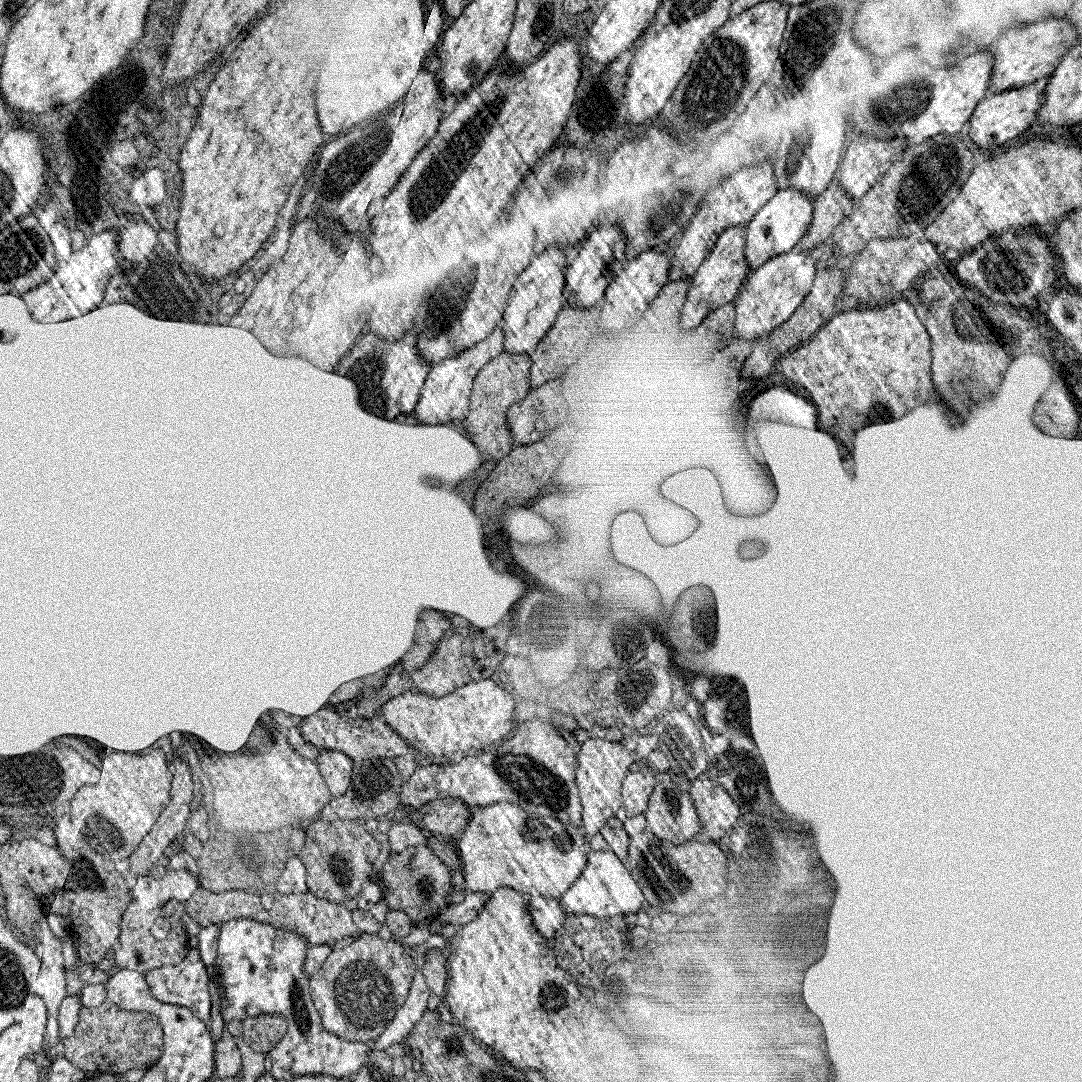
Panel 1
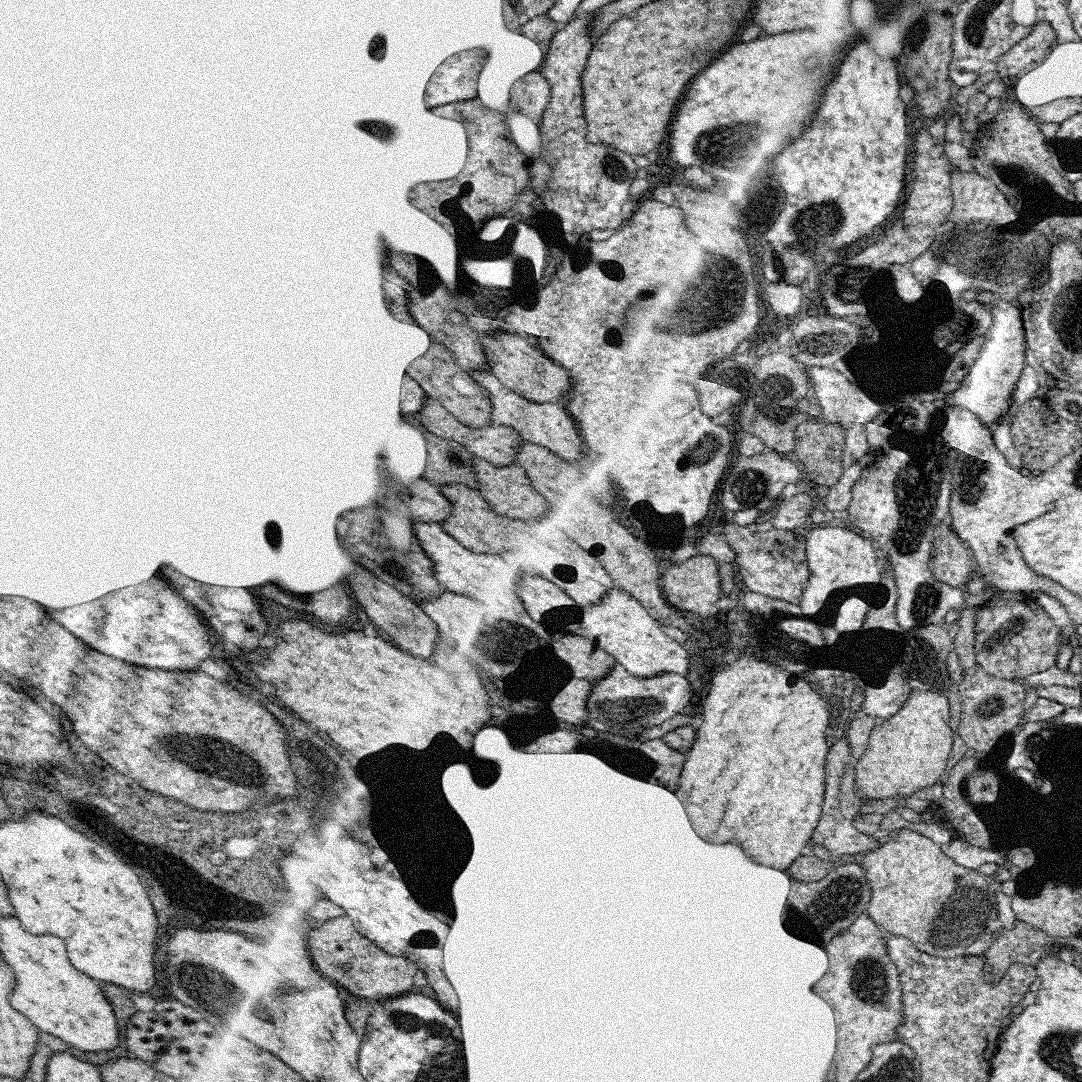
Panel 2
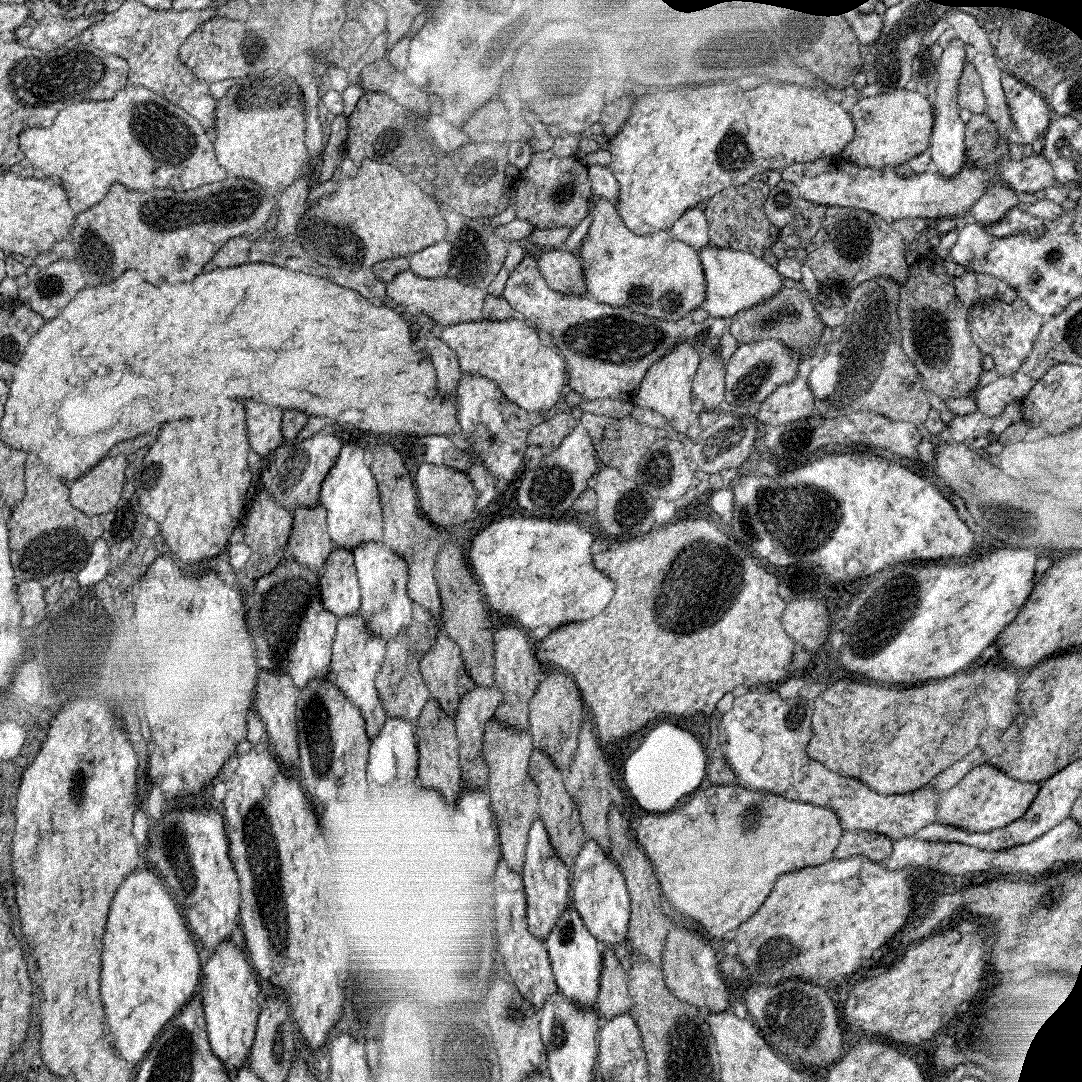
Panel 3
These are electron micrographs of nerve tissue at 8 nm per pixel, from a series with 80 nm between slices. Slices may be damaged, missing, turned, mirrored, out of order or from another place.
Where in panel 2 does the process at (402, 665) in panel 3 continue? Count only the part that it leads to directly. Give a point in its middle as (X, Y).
(473, 524)

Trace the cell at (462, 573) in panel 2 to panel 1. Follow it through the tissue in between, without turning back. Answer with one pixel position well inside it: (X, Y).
(447, 395)

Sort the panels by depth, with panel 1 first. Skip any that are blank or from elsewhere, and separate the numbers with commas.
1, 3, 2

